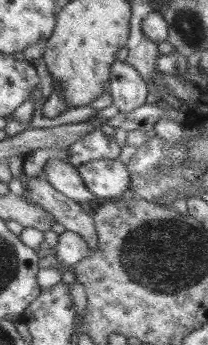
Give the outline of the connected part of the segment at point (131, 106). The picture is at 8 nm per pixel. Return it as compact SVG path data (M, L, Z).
M117 61L112 67L113 78L110 91L115 97L114 105L120 113L133 113L143 107L149 99L150 85L128 61Z

